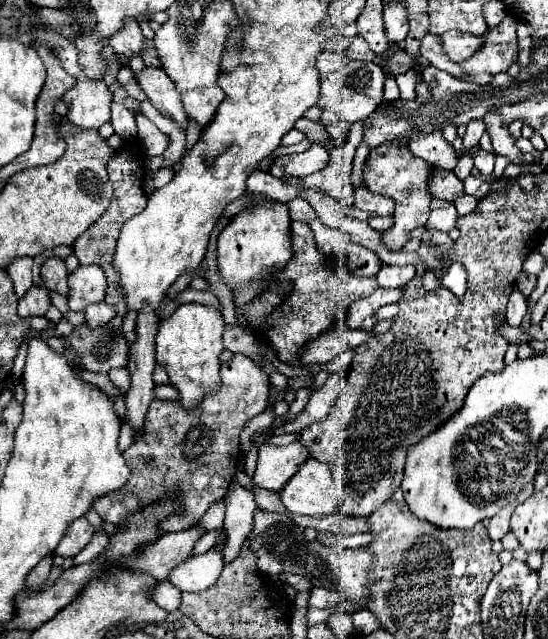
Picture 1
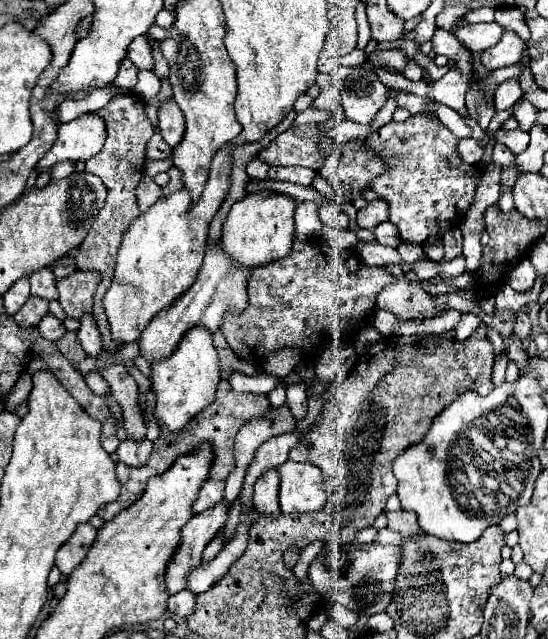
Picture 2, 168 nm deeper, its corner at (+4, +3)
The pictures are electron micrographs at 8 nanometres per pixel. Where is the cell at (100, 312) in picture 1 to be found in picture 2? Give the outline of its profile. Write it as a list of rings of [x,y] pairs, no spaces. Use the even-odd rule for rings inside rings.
[[[86,314],[80,318],[80,330],[78,330],[78,342],[82,346],[82,350],[88,354],[88,356],[98,356],[100,350],[102,350],[102,340],[100,340],[100,334],[98,334],[98,326],[96,326],[96,320],[92,318],[92,314]]]

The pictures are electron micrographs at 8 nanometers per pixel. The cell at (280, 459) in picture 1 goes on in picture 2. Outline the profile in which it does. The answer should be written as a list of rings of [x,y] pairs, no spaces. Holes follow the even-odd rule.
[[[276,468],[266,470],[254,484],[254,510],[260,516],[276,518],[280,516],[280,506],[278,506],[278,486],[280,486],[280,476]]]

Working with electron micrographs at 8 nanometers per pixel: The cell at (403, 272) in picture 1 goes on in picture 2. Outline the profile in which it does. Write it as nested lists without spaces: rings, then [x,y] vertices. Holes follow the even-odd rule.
[[[408,276],[398,278],[380,292],[378,308],[396,314],[398,320],[426,320],[448,310],[446,304],[438,306],[436,298],[426,294],[416,282],[408,280]]]

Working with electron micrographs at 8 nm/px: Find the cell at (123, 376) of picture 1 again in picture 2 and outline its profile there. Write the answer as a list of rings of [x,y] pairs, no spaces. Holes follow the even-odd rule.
[[[98,372],[86,374],[84,380],[86,380],[88,388],[90,388],[94,394],[98,394],[98,396],[104,396],[104,394],[108,392],[108,382],[104,382],[104,378],[102,378]]]

